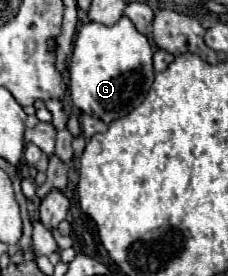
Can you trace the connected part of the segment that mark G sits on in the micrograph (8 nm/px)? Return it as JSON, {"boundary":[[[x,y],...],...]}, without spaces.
{"boundary":[[[121,17],[115,25],[87,23],[75,37],[73,57],[69,63],[69,97],[71,103],[83,113],[91,113],[105,123],[111,123],[137,105],[143,103],[147,91],[153,85],[153,49],[145,35],[133,29],[127,17]]]}

